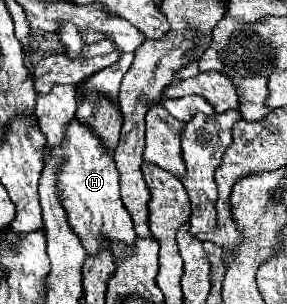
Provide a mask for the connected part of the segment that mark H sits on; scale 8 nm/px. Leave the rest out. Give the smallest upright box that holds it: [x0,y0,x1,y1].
[52,121,136,261]

